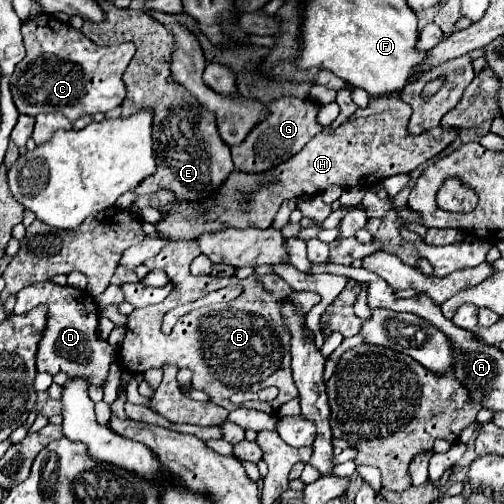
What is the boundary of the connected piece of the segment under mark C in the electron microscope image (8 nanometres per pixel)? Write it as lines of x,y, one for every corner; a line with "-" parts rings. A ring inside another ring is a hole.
51,13
23,21
21,33
27,55
11,75
13,103
19,113
35,117
45,111
61,111
69,121
77,121
83,115
107,113
123,103
127,95
123,73
135,55
133,43
101,47

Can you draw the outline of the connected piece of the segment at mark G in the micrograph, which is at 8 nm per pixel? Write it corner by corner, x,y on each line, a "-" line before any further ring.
281,97
273,103
269,103
267,107
271,111
269,117
263,123
259,123
251,131
251,135
247,135
247,139
243,143
239,143
237,147
231,149
237,171
243,171
243,173
269,171
269,169
281,165
283,161
287,161
289,157
293,157
295,153
299,153
305,147
305,143
311,141
311,137
323,129
315,119
319,105
311,99
303,101
297,97

